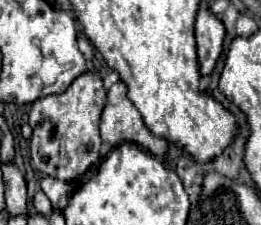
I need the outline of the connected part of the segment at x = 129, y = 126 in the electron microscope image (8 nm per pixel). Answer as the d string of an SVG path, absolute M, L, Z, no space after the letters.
M116 82L108 90L106 106L102 110L102 120L100 120L102 150L110 152L114 146L128 140L128 142L136 142L150 154L164 158L168 150L166 138L158 138L146 128L140 112L128 100L126 94L128 94L128 88L124 82Z

